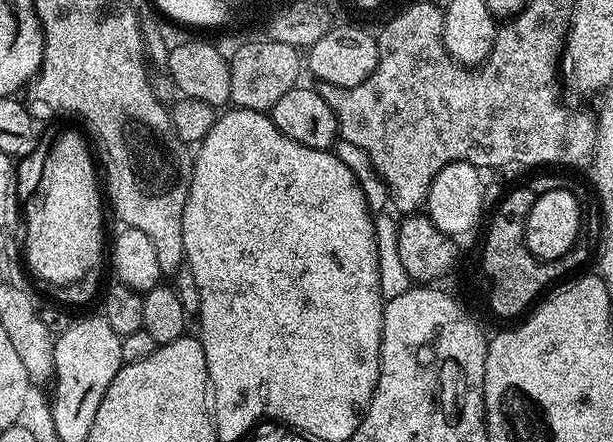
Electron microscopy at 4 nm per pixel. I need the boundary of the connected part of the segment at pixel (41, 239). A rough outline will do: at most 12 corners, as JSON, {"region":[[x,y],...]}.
{"region":[[59,135],[41,166],[47,207],[26,229],[47,285],[104,258],[101,179],[87,143]]}

